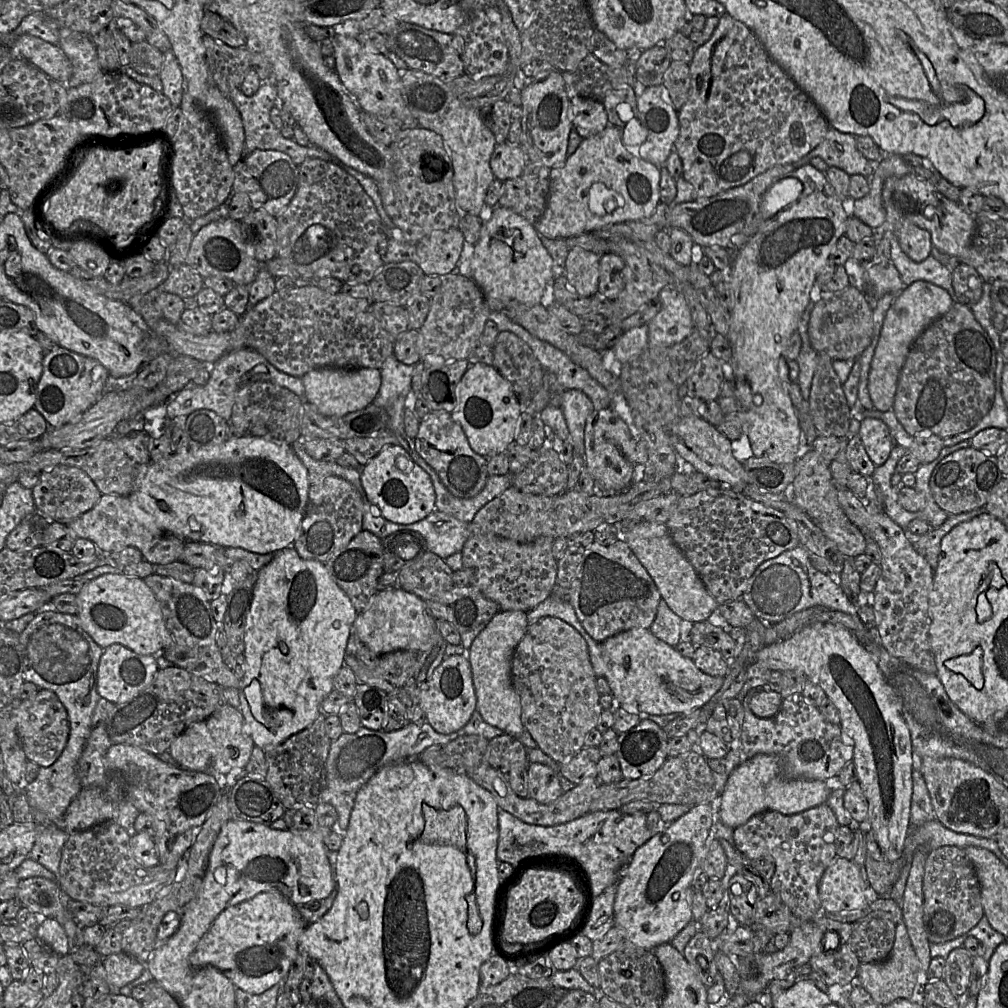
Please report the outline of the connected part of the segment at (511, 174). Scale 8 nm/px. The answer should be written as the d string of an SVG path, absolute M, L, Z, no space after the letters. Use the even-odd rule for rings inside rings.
M505 142L496 145L491 157L491 169L496 179L506 182L519 177L527 162L521 146Z

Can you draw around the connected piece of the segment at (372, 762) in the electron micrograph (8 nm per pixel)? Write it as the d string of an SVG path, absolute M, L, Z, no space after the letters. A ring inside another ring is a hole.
M478 710L473 712L471 719L463 728L447 735L437 733L427 722L424 724L411 722L406 727L391 732L361 727L353 734L343 733L337 740L330 740L330 749L323 768L323 787L319 793L319 802L328 803L336 809L339 831L344 834L358 791L381 768L417 759L419 754L430 746L447 744L461 736L478 735L489 741L502 734L504 734L502 730L487 724Z

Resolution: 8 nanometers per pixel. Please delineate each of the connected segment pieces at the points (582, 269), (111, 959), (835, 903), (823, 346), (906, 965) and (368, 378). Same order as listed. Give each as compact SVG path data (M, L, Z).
M574 247L568 253L565 277L582 297L598 294L601 256L580 247Z
M122 951L104 957L101 965L106 971L106 981L111 992L139 978L145 969L145 963L141 963Z
M838 856L825 869L818 894L823 910L832 914L864 909L872 900L862 869Z
M851 285L819 300L811 314L808 336L817 353L825 353L832 360L858 359L871 344L874 333L873 310L864 291Z
M904 921L896 925L895 941L890 956L883 962L860 963L856 981L880 1007L897 999L910 999L917 981L919 960L913 949Z
M323 367L301 377L305 388L304 401L311 403L323 415L340 417L370 405L381 386L381 372L377 368L344 369Z

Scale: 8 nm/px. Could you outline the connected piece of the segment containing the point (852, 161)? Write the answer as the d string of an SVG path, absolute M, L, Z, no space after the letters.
M832 127L829 128L825 139L810 153L804 156L801 160L796 163L791 163L796 168L809 164L810 160L814 157L822 158L829 167L837 167L844 170L847 174L855 175L859 174L869 179L874 173L876 168L876 162L872 162L865 158L856 146L856 137L852 134L842 133Z

